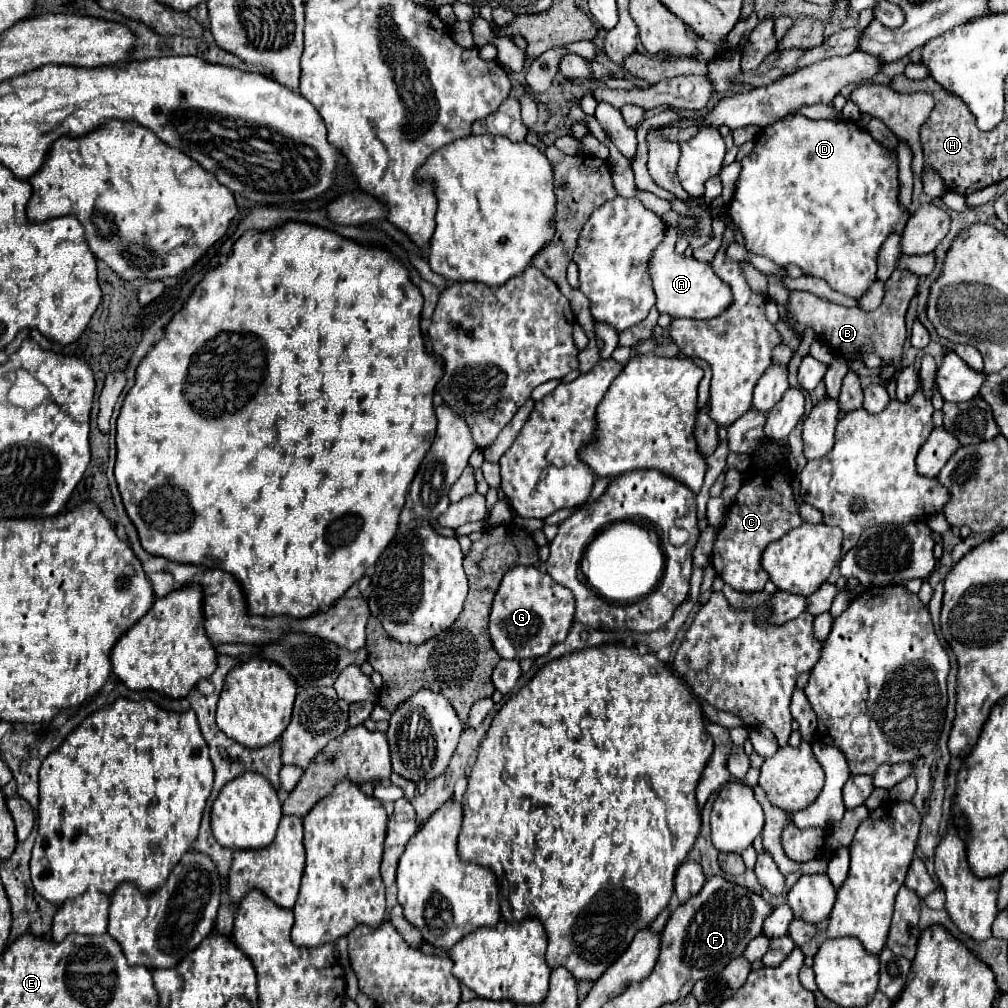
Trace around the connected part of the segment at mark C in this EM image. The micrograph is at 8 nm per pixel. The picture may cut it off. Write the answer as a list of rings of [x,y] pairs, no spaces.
[[[789,448],[777,456],[761,458],[761,462],[749,468],[749,478],[741,486],[735,502],[727,510],[725,524],[719,528],[711,564],[719,578],[725,580],[733,590],[739,592],[759,592],[769,580],[761,566],[761,554],[767,544],[785,536],[793,528],[803,524],[799,506],[793,498],[791,488],[791,468],[789,468]]]

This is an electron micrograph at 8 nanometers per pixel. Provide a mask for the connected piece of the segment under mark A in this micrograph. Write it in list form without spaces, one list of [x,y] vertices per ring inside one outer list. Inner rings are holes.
[[[675,226],[667,228],[665,240],[659,244],[657,252],[653,252],[651,272],[653,272],[653,288],[657,292],[657,308],[661,314],[669,314],[671,318],[715,318],[723,314],[731,302],[733,294],[729,284],[725,284],[711,268],[709,262],[701,262],[697,258],[685,258],[675,254],[677,230]]]

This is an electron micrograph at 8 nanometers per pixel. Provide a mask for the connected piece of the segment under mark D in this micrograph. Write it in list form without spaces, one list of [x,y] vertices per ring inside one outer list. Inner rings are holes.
[[[785,116],[779,122],[767,126],[761,130],[753,152],[741,160],[743,170],[739,174],[737,186],[735,186],[735,196],[731,200],[729,206],[729,214],[731,220],[735,224],[735,228],[743,234],[745,238],[745,248],[749,252],[755,252],[759,256],[769,258],[771,262],[775,262],[781,268],[787,268],[791,264],[799,266],[803,270],[805,276],[815,276],[815,278],[823,278],[833,290],[859,300],[869,286],[877,280],[877,254],[883,246],[883,242],[891,236],[891,234],[903,234],[905,224],[909,220],[909,212],[901,206],[899,202],[899,168],[897,168],[897,154],[889,152],[881,142],[877,142],[869,130],[859,128],[857,122],[849,122],[849,120],[809,120],[805,116]]]

